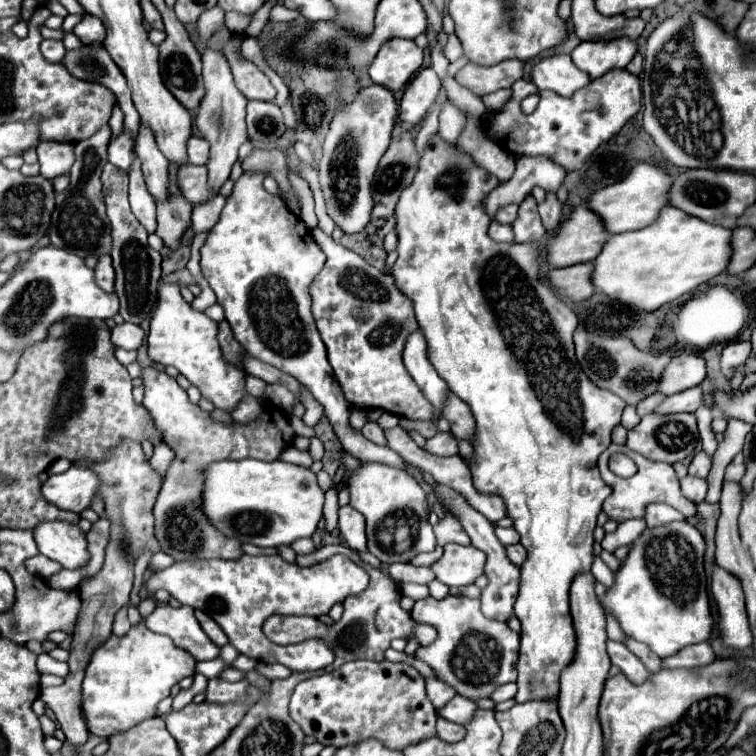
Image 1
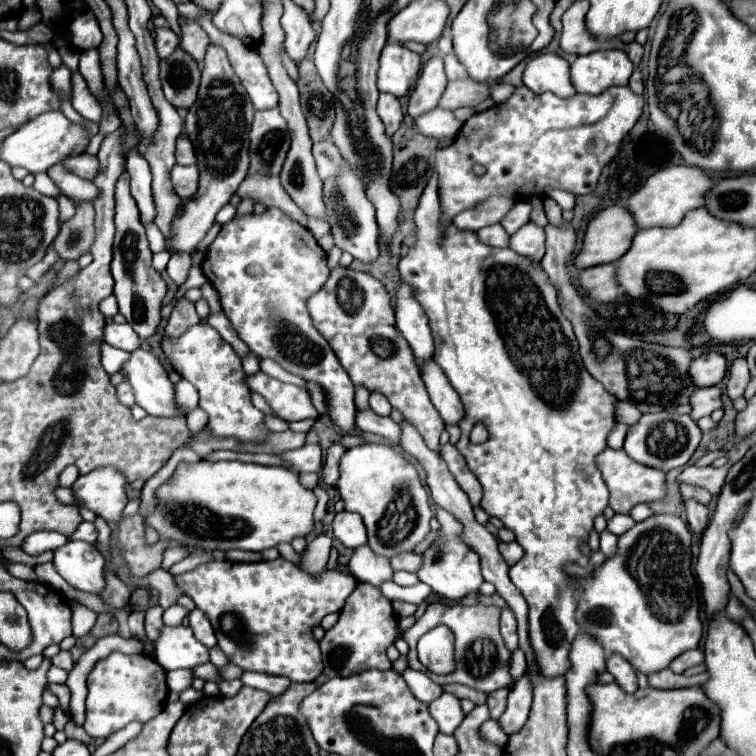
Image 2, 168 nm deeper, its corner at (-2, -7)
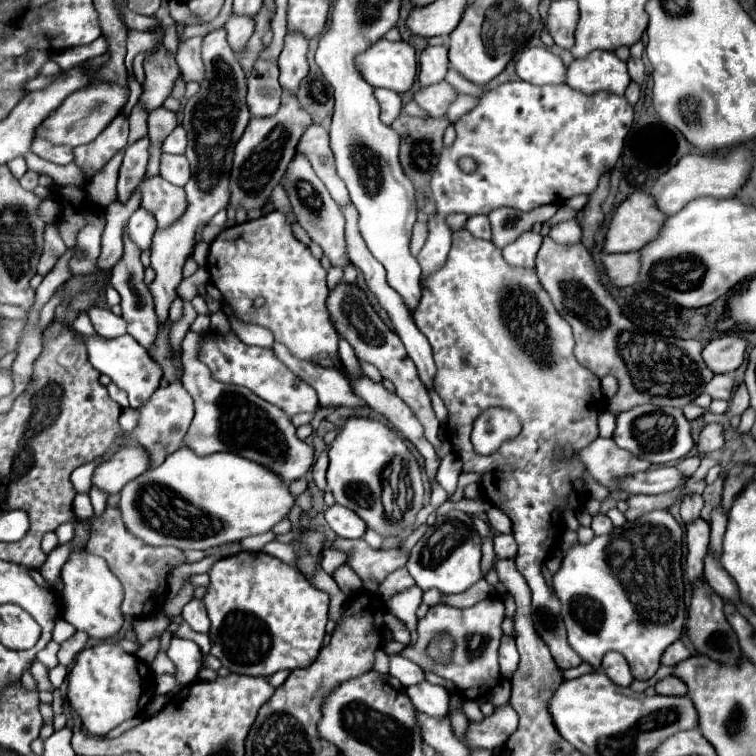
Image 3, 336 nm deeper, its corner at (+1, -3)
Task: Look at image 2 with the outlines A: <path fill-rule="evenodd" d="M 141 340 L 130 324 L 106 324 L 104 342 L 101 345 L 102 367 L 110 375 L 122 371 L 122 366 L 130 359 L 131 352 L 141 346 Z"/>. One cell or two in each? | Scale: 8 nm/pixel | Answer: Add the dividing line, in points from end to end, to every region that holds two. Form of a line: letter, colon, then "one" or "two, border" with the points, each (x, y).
A: two, border (104, 342), (117, 348), (130, 353)

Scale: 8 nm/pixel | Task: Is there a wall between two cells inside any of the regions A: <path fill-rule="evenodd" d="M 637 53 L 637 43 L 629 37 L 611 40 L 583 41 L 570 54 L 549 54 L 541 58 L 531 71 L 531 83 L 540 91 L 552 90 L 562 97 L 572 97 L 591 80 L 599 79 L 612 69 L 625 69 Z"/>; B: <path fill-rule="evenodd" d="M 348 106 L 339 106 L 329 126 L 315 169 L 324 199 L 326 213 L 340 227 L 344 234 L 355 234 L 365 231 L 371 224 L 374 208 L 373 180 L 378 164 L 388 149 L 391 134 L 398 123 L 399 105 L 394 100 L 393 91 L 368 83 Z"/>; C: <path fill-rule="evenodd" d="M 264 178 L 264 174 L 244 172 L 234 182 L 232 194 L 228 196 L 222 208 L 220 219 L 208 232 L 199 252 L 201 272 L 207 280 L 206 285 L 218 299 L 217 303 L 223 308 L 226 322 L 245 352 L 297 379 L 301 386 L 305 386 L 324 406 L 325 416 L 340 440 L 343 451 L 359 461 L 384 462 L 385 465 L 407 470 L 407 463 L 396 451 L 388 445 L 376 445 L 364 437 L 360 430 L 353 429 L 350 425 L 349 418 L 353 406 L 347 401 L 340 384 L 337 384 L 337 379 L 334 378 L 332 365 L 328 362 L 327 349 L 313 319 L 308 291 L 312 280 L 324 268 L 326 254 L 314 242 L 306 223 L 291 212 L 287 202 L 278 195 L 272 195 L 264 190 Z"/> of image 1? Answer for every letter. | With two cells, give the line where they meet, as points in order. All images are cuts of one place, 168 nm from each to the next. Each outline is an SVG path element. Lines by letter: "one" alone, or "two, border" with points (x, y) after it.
A: two, border (571, 55), (571, 61), (591, 79)
B: one
C: one

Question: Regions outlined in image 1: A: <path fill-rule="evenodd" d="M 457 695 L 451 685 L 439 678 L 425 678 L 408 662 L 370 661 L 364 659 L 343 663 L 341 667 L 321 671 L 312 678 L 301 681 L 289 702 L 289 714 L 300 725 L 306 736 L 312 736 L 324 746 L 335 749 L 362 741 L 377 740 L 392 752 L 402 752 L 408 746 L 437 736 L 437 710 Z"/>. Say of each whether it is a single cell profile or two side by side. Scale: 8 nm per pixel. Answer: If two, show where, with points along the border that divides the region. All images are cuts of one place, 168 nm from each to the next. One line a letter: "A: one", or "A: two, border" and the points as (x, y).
A: two, border (425, 678), (425, 695), (437, 709)

